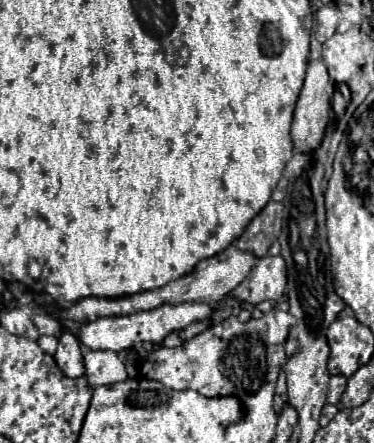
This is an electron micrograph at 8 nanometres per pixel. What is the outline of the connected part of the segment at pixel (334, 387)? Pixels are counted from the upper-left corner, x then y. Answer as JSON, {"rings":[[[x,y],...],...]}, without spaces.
{"rings":[[[333,374],[333,376],[329,378],[329,396],[327,396],[327,400],[329,400],[331,404],[337,404],[343,388],[345,388],[345,376]]]}

